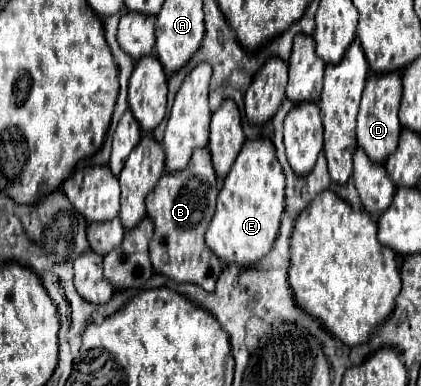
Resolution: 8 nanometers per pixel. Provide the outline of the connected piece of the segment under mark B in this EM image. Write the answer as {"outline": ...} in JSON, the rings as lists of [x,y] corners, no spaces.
{"outline":[[[197,149],[189,165],[171,175],[165,173],[155,189],[147,195],[145,207],[147,217],[155,225],[155,233],[149,245],[151,263],[157,273],[167,275],[177,283],[195,283],[205,291],[213,291],[217,277],[221,273],[221,261],[205,245],[205,231],[215,213],[217,199],[217,177],[211,165],[211,155],[207,149]]]}

